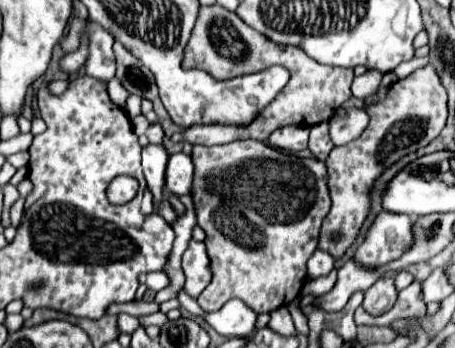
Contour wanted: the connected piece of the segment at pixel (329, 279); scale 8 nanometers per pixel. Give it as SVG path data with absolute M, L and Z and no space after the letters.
M331 271L329 275L325 275L321 279L315 279L315 281L307 281L305 287L303 287L303 297L307 297L307 295L323 297L335 287L335 283L337 283L337 271Z

